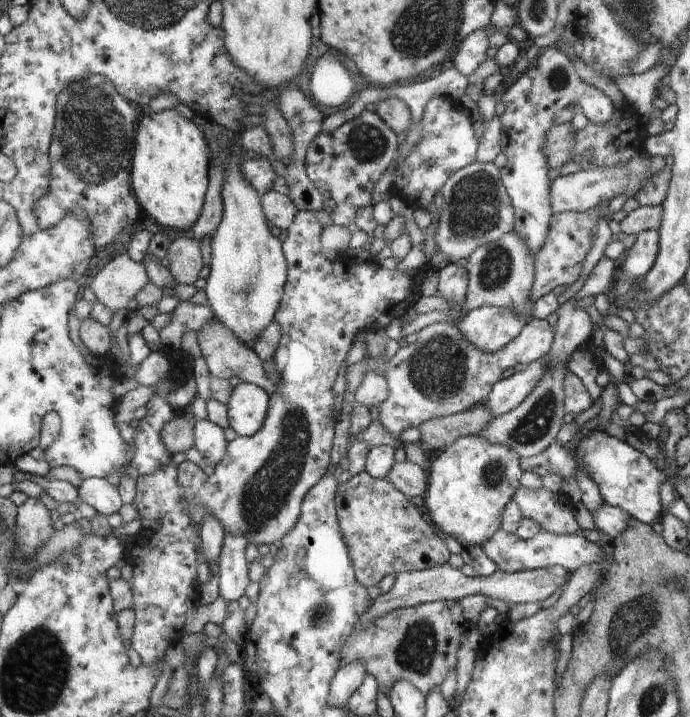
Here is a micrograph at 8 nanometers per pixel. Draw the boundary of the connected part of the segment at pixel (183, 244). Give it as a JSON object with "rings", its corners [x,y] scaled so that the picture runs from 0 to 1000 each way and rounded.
{"rings":[[[274,325],[257,326],[245,342],[242,357],[246,361],[243,377],[261,396],[278,397],[299,379],[288,338]]]}

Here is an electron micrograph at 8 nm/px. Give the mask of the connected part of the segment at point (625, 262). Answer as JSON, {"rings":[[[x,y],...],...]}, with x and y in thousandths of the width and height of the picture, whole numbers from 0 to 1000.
{"rings":[[[952,321],[928,322],[916,346],[896,364],[894,371],[912,386],[935,386],[948,371],[955,353],[955,324]]]}

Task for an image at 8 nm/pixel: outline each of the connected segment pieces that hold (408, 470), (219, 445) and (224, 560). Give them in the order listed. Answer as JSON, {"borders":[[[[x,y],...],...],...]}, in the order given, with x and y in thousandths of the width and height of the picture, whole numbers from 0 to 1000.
{"borders":[[[[590,640],[575,644],[557,668],[593,695],[599,692],[614,693],[620,678],[614,654]]],[[[303,584],[280,587],[280,622],[299,640],[299,647],[313,650],[325,639],[330,615],[325,601]]],[[[326,743],[323,764],[317,778],[317,831],[332,838],[343,838],[354,830],[362,809],[354,767],[359,759],[351,746]]]]}

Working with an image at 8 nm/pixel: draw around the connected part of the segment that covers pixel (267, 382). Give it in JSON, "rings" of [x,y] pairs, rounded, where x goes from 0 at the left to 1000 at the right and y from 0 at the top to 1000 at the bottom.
{"rings":[[[313,442],[293,453],[284,464],[287,483],[293,497],[301,509],[304,524],[332,529],[346,527],[351,533],[361,533],[380,541],[388,550],[396,548],[400,536],[396,534],[383,519],[378,499],[359,483],[357,483],[320,446]]]}

